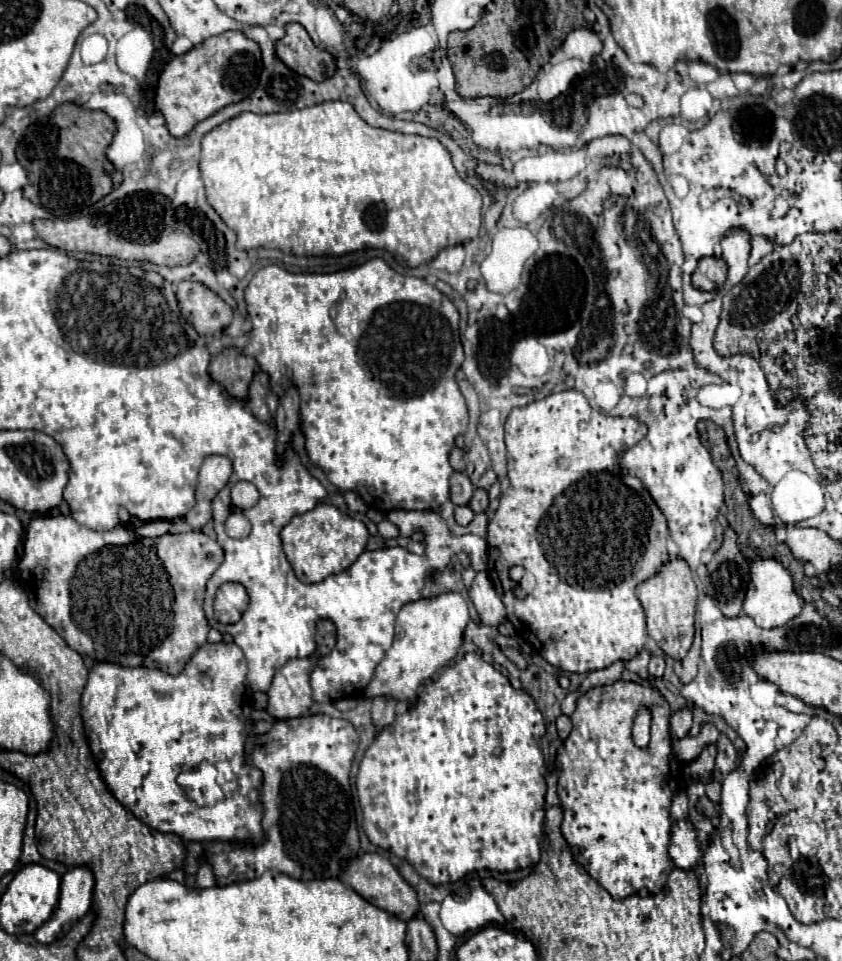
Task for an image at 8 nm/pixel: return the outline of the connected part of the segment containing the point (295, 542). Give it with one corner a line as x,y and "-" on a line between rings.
319,503
315,509
293,517
281,531
283,551
303,583
319,583
333,573
345,571
365,551
367,539
369,531
363,521
345,515
329,503

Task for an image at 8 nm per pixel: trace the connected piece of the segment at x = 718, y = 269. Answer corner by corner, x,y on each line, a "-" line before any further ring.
703,257
693,273
693,287
703,291
715,291
723,287
727,279
727,263
719,257

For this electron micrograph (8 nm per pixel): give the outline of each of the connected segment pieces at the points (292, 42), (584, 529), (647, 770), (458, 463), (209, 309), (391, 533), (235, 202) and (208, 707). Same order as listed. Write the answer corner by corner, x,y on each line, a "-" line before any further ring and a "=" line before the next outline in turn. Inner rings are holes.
289,23
285,29
285,37
279,39
275,45
277,57
289,69
317,83
333,77
337,69
333,55
327,49
319,49
299,23
=
575,389
553,393
527,407
513,409
507,417
505,443
511,487
499,497
499,507
487,529
487,573
501,591
507,619
517,635
529,641
555,669
589,673
605,669
615,661
629,661
645,647
645,613
635,597
635,587
655,575
669,559
669,529
651,495
627,487
619,467
619,453
641,441
645,433
647,425
635,417
603,415
-
523,557
531,561
529,573
535,577
535,587
521,601
513,597
515,583
509,579
509,569
523,565
=
617,681
605,687
593,687
577,699
577,709
571,715
573,731
563,741
556,755
559,768
559,799
563,809
563,837
567,839
575,861
587,869
587,873
599,881
599,885
613,897
623,899
639,891
659,893
667,881
667,875
673,869
673,863
667,855
669,845
669,805
671,797
679,789
681,763
671,751
669,737
669,717
671,709
659,691
629,683
-
639,707
647,707
651,713
651,743
647,749
639,749
631,741
631,727
=
453,447
451,455
449,455
449,463
455,471
465,471
465,461
463,461
463,449
=
197,281
177,283
177,301
181,313
193,323
199,335
223,331
233,319
233,309
217,293
=
383,517
383,519
379,521
377,529
379,529
379,535
381,535
381,537
385,537
385,539
399,537
399,527
397,527
397,525
393,525
393,523
391,523
387,517
=
323,101
319,105
311,105
305,109
267,113
267,115
241,113
217,125
203,137
199,167
207,189
207,203
221,215
227,227
231,227
237,233
239,249
269,247
293,255
343,255
343,253
375,247
375,249
391,251
397,263
403,267
417,267
421,263
431,261
435,253
439,253
439,249
445,249
447,245
455,245
455,243
465,243
477,237
481,227
481,193
471,183
459,177
451,161
451,153
437,139
429,139
421,135
403,135
403,133
371,127
357,115
353,105
347,101
=
223,641
199,647
195,657
175,677
159,669
121,667
113,663
97,663
89,669
87,685
81,697
81,715
91,751
111,793
143,823
159,829
161,833
175,833
185,841
263,841
263,807
257,799
261,773
259,769
249,767
243,759
245,739
249,733
247,725
251,721
251,697
245,687
245,677
247,661
243,651
235,643
-
201,761
209,761
219,771
217,783
223,789
223,799
213,805
195,803
175,781
179,773
199,767

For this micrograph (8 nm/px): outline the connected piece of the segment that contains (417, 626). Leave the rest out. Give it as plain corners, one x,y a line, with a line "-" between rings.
441,593
429,599
417,599
403,605
395,621
395,639
383,661
375,669
375,677
365,687
365,697
389,695
399,701
413,699
419,685
447,665
459,651
463,631
469,621
469,609
459,593

